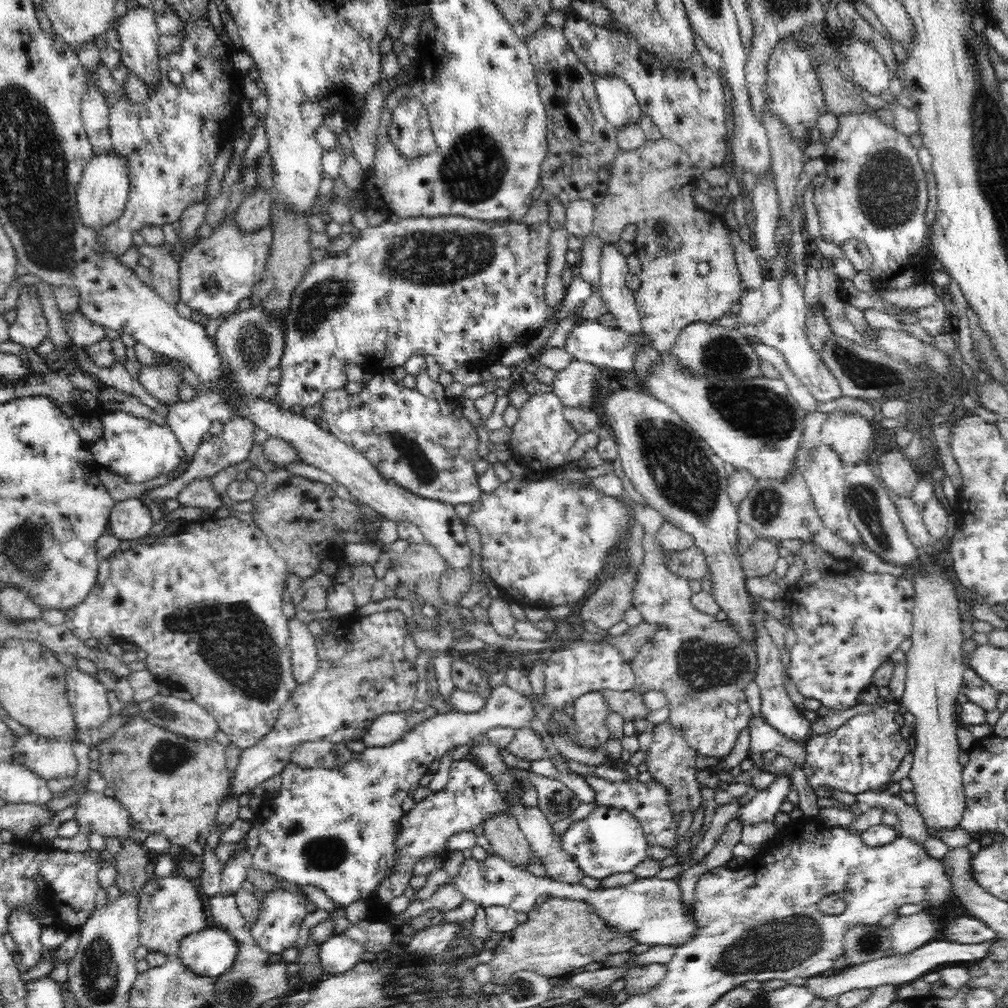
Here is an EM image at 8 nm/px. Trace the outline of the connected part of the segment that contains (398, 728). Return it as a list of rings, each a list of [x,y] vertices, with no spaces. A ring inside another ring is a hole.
[[[384,712],[367,728],[362,740],[366,747],[387,747],[406,733],[406,716],[403,713]]]

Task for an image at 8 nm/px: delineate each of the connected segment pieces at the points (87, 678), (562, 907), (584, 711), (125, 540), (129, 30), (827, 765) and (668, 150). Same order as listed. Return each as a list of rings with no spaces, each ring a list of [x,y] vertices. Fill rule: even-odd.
[[[67,668],[66,686],[76,730],[100,728],[110,718],[108,689],[98,679],[80,671]]]
[[[548,898],[536,905],[527,914],[527,920],[516,925],[510,932],[504,932],[494,957],[489,963],[492,968],[490,982],[504,984],[516,971],[532,971],[548,978],[566,978],[576,968],[591,963],[602,963],[608,956],[618,952],[630,952],[637,942],[628,935],[613,930],[592,911],[592,907],[582,900]]]
[[[600,691],[589,692],[575,700],[573,719],[576,720],[578,737],[584,744],[598,748],[610,739],[610,730],[606,721],[610,712],[610,707]]]
[[[140,497],[116,501],[109,516],[110,533],[123,546],[147,536],[153,524],[152,514]]]
[[[127,6],[117,28],[121,48],[121,62],[134,72],[146,86],[160,80],[160,56],[155,11],[152,8]]]
[[[892,701],[871,712],[856,714],[835,730],[808,740],[802,768],[810,786],[814,790],[830,787],[855,796],[882,786],[893,787],[892,776],[912,744],[900,733],[901,726],[895,719],[898,707],[898,702]]]
[[[647,140],[633,151],[618,148],[611,165],[607,195],[599,205],[595,205],[592,232],[604,244],[610,244],[618,241],[626,225],[637,228],[633,245],[634,253],[641,262],[641,271],[637,274],[641,285],[633,293],[641,316],[642,331],[651,340],[652,348],[660,354],[668,354],[682,329],[696,322],[716,325],[716,321],[727,314],[732,304],[739,302],[743,288],[730,243],[732,229],[718,214],[696,205],[694,189],[697,188],[697,179],[694,177],[694,163],[688,153],[673,140]],[[700,262],[708,262],[710,265],[711,269],[705,276],[700,275],[696,269]]]

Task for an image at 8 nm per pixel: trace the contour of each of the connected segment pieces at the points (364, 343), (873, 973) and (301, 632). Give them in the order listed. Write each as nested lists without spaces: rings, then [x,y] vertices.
[[[448,215],[445,217],[410,217],[398,219],[397,222],[386,220],[379,226],[368,226],[360,231],[359,238],[353,240],[346,254],[335,257],[327,256],[324,260],[314,260],[307,268],[306,274],[296,285],[291,294],[291,306],[286,316],[285,350],[279,368],[282,380],[276,388],[278,394],[272,403],[282,410],[290,411],[293,406],[320,407],[325,393],[329,389],[345,389],[347,375],[345,368],[349,364],[362,367],[364,374],[390,373],[395,368],[404,367],[415,355],[432,356],[442,371],[452,373],[462,367],[480,369],[487,367],[494,360],[501,362],[502,355],[509,351],[516,338],[531,330],[542,329],[546,325],[549,306],[545,301],[545,288],[548,259],[548,237],[552,229],[548,221],[537,224],[486,223],[482,220],[469,219],[464,216]]]
[[[940,937],[940,940],[938,938],[931,940],[928,944],[924,944],[924,947],[920,948],[920,950],[916,950],[916,952],[912,952],[908,956],[886,956],[886,958],[872,960],[865,964],[846,967],[827,977],[822,975],[810,977],[805,985],[812,995],[816,995],[816,998],[827,999],[832,998],[832,996],[843,995],[852,989],[874,989],[878,986],[884,986],[884,984],[902,985],[912,983],[925,974],[948,967],[950,964],[969,966],[972,963],[981,962],[988,956],[992,944],[994,943],[988,941],[982,941],[981,944],[958,944]]]
[[[298,618],[288,621],[290,633],[290,650],[292,661],[292,674],[296,682],[301,685],[307,683],[319,667],[318,653],[315,638],[308,626]]]

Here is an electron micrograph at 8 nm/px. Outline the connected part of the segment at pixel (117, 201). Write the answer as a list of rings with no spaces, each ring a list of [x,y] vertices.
[[[115,150],[93,155],[83,170],[76,196],[77,211],[84,226],[95,231],[118,220],[128,200],[128,184],[128,163],[124,163],[124,159]]]

